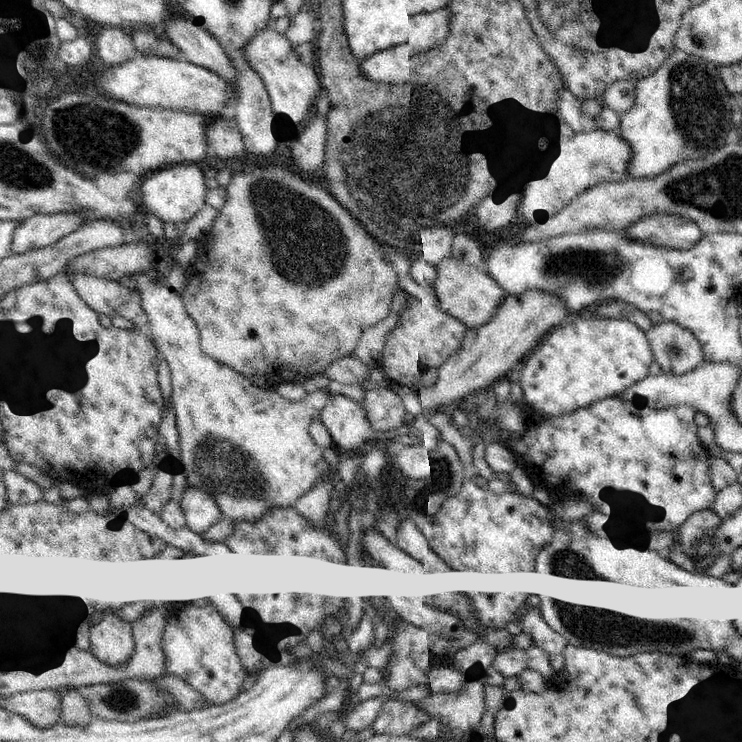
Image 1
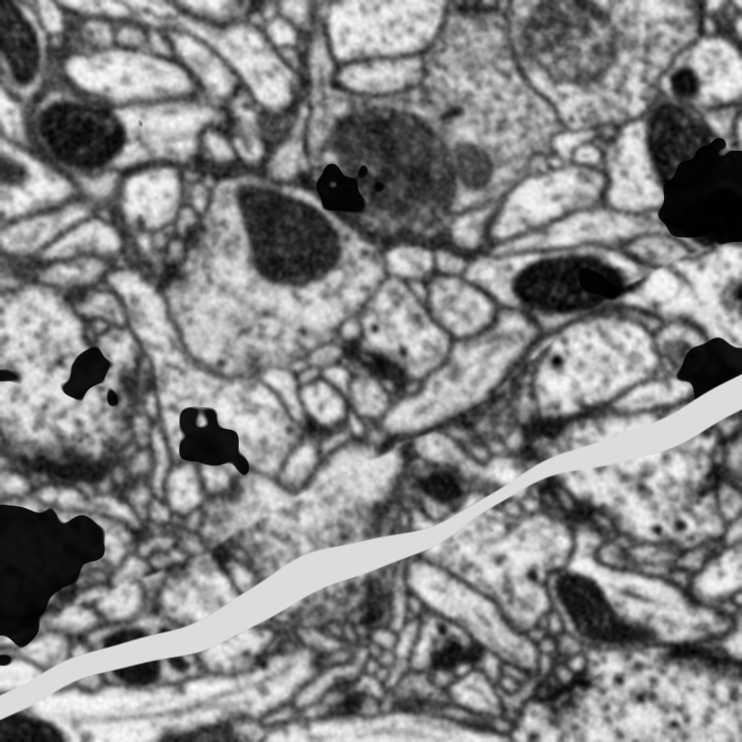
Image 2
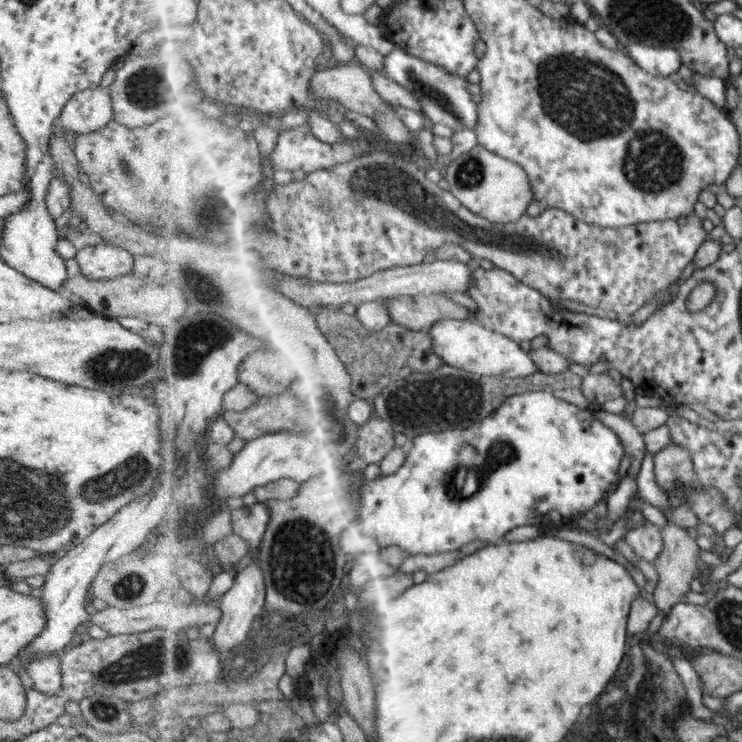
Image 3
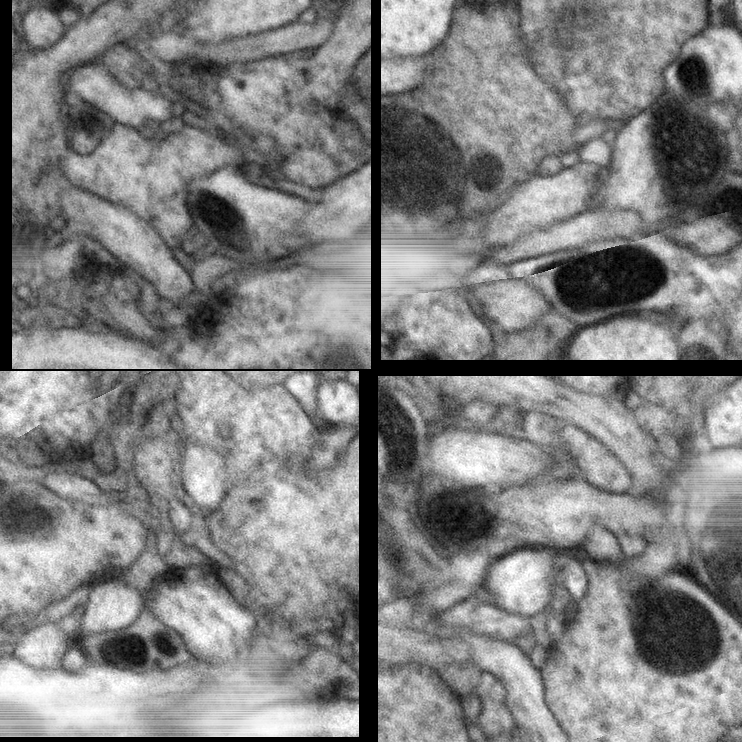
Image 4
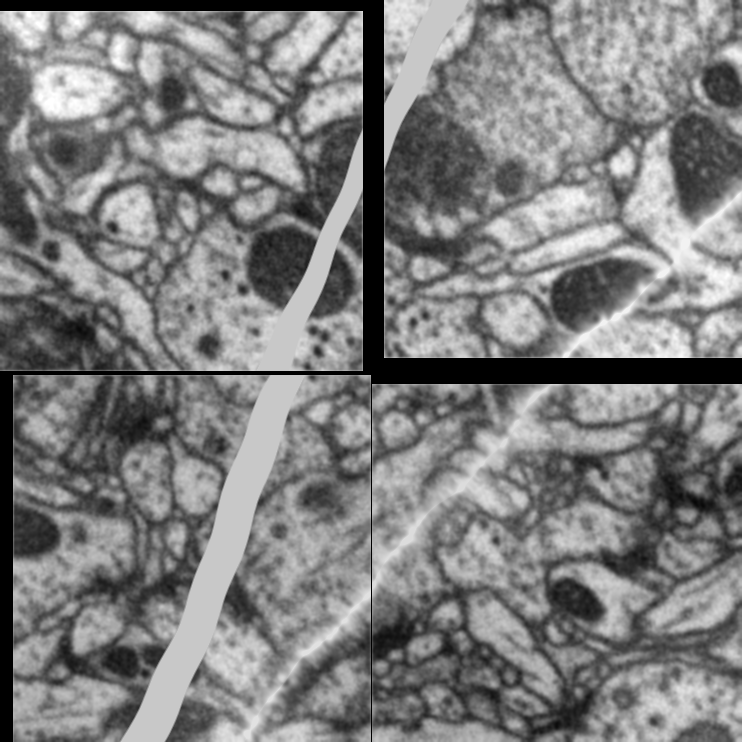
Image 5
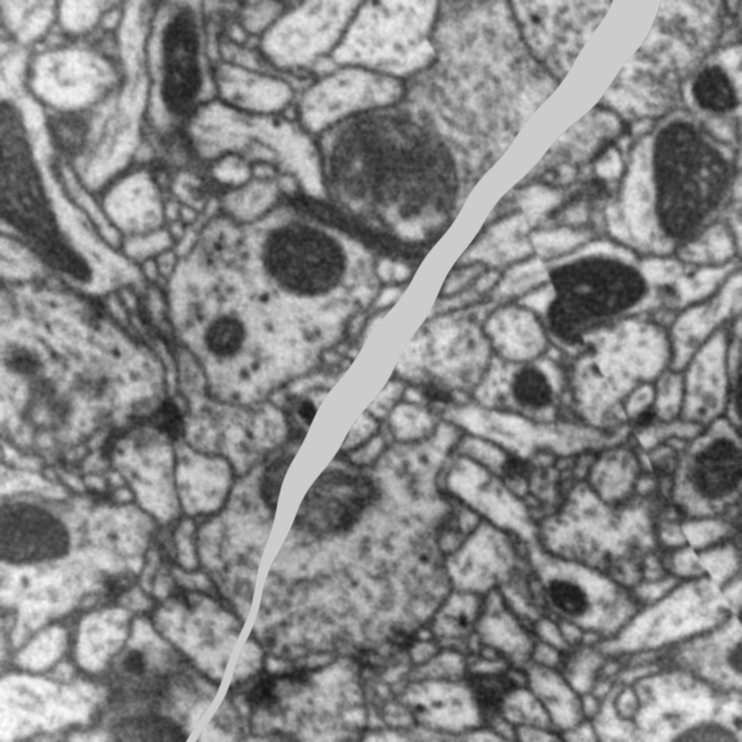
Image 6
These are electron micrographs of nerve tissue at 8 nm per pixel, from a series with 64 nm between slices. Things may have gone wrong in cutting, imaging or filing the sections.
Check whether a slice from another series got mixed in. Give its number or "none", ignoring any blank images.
3

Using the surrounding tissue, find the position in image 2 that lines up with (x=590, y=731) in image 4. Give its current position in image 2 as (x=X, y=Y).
(x=211, y=343)

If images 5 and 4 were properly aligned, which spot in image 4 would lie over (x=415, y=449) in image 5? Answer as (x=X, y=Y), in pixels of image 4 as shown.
(x=60, y=45)

